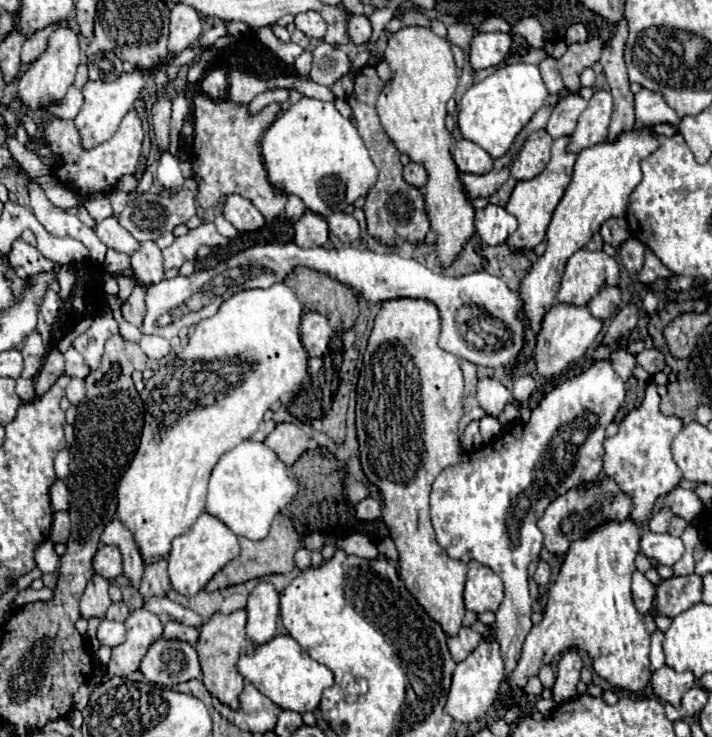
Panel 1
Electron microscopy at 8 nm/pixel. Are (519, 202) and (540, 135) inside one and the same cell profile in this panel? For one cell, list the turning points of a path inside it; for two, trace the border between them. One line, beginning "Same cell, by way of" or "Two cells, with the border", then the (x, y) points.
Two cells, with the border (518, 181), (533, 179), (535, 178), (535, 176), (541, 174), (543, 170), (545, 170), (547, 164), (550, 162), (551, 159), (551, 148), (554, 139)

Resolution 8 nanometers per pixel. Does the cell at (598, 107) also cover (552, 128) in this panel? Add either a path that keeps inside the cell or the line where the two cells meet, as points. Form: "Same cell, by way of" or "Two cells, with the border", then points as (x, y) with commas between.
Two cells, with the border (570, 136), (575, 132), (579, 116), (587, 108), (588, 102)

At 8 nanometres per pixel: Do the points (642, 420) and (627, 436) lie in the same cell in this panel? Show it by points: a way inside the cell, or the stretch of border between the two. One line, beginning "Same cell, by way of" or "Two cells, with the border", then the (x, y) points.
Same cell, by way of (629, 424)

